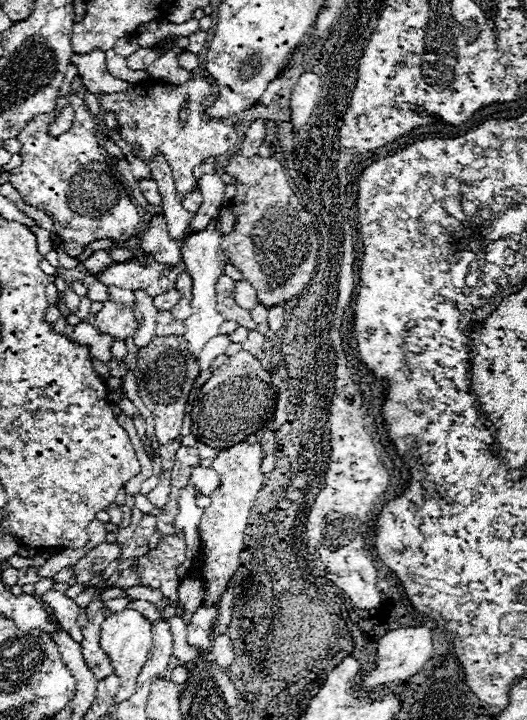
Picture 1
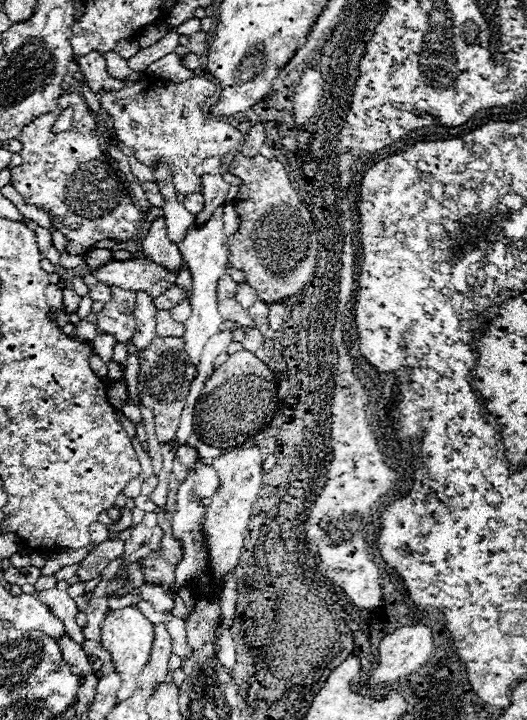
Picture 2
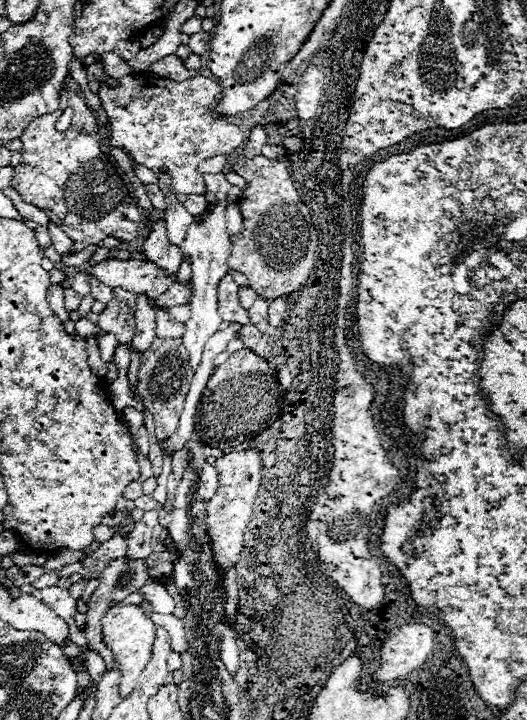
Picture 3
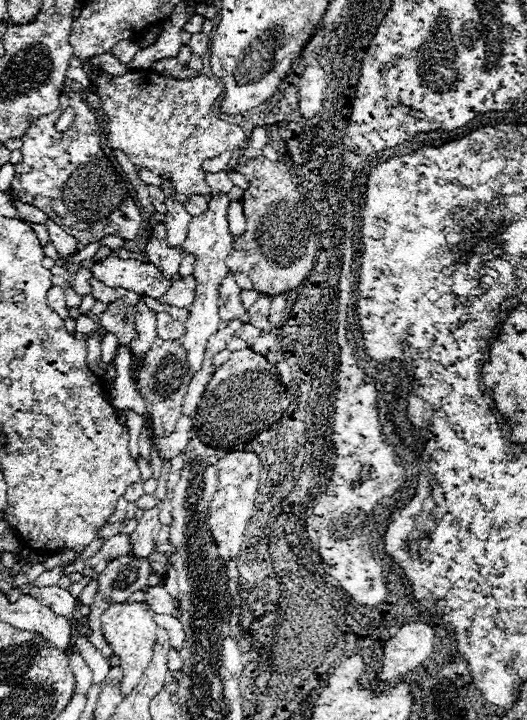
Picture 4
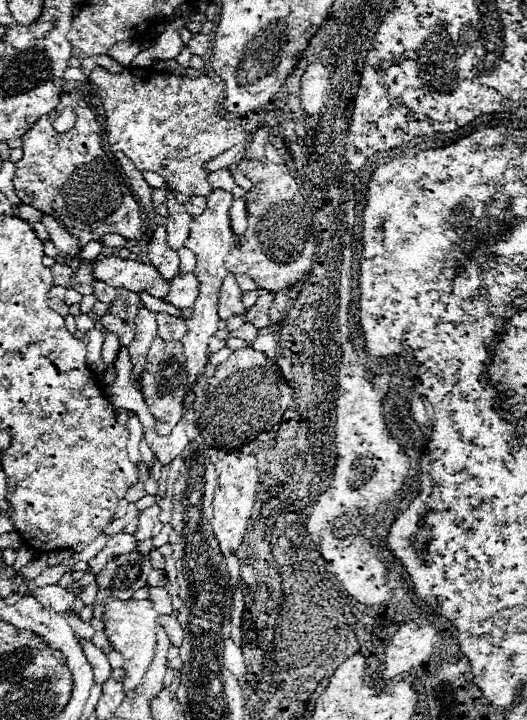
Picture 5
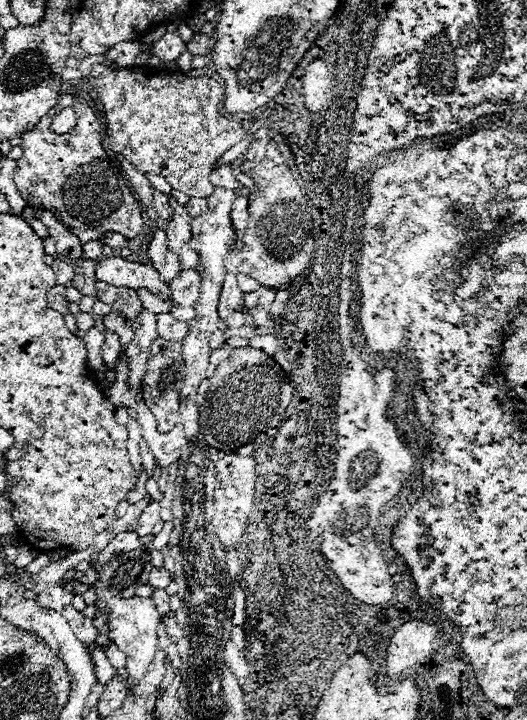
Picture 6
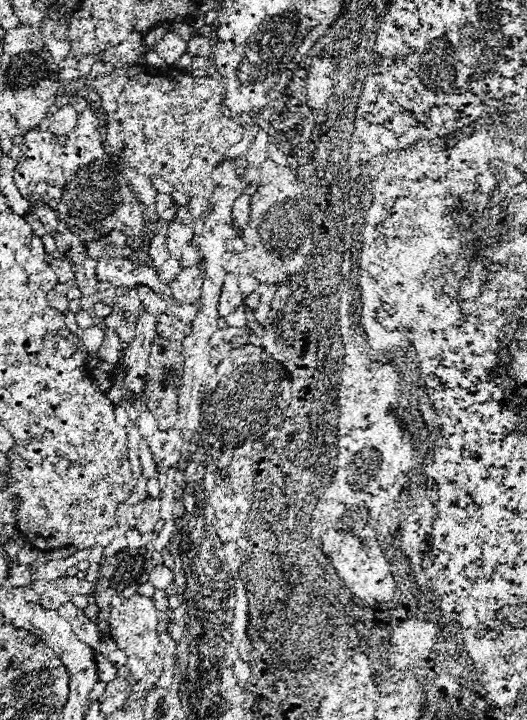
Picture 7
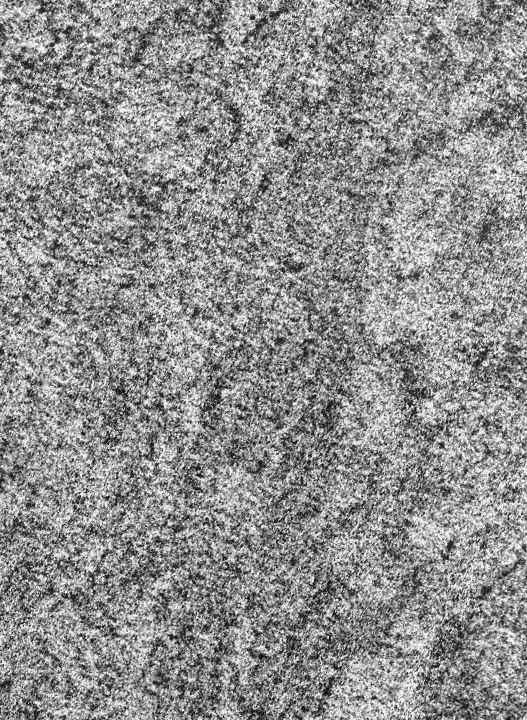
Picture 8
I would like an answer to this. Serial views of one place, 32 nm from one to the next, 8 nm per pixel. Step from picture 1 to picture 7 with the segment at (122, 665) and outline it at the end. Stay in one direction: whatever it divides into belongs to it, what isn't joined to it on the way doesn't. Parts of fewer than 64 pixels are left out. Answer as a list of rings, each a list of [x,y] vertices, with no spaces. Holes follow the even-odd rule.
[[[138,594],[124,598],[124,596],[114,596],[110,600],[110,614],[108,614],[108,626],[110,626],[110,636],[116,640],[116,644],[126,652],[128,662],[126,668],[130,670],[132,678],[138,682],[146,672],[148,672],[148,662],[156,654],[160,642],[156,634],[158,626],[158,614],[160,610],[152,602],[152,598],[142,598]]]

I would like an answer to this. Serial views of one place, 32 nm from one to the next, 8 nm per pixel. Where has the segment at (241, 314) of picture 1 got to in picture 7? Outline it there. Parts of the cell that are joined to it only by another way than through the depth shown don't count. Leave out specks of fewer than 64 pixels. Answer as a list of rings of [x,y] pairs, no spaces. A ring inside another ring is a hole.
[[[228,274],[224,280],[224,288],[220,294],[220,316],[228,316],[232,310],[236,310],[242,304],[242,292],[238,288],[238,280],[234,274]]]

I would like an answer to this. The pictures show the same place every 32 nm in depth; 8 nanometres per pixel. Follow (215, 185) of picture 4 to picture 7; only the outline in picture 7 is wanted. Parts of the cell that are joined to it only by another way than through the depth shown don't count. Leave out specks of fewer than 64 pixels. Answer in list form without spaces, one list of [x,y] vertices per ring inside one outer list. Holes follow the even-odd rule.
[[[224,160],[212,174],[212,180],[218,184],[218,186],[230,186],[230,188],[244,188],[240,176],[236,174],[236,168],[234,168],[234,160]]]

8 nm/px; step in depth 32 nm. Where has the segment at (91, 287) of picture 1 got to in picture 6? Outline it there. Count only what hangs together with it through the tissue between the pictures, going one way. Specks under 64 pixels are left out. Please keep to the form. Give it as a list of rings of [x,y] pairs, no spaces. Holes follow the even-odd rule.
[[[96,282],[96,300],[106,302],[106,304],[114,304],[114,300],[116,300],[116,288],[110,286],[110,284]]]

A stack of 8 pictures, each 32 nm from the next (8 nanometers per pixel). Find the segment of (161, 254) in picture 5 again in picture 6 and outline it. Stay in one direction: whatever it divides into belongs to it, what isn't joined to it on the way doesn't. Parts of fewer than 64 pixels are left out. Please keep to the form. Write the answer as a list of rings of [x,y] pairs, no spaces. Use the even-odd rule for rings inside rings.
[[[158,230],[148,246],[148,258],[156,272],[162,276],[162,280],[172,280],[180,272],[178,256],[168,250],[166,246],[166,232]]]

